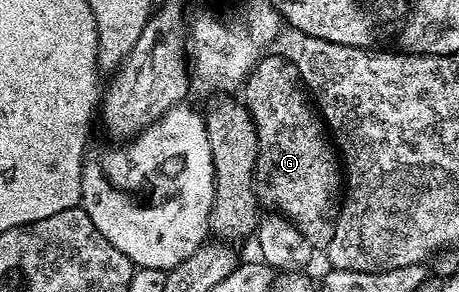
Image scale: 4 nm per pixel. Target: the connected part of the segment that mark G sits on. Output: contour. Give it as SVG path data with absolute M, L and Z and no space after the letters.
M269 52L255 64L249 77L245 79L243 85L243 103L246 109L249 110L251 120L254 121L255 132L258 133L257 156L256 156L256 172L254 174L254 190L257 193L257 199L262 205L274 206L283 216L285 216L292 224L294 224L308 242L315 248L327 248L333 236L335 236L335 224L338 216L341 213L341 203L343 201L343 170L341 161L336 149L336 145L327 133L327 127L318 111L315 109L314 103L311 101L310 95L307 93L305 83L301 81L301 73L297 67L296 61L292 57L284 58L281 54Z

